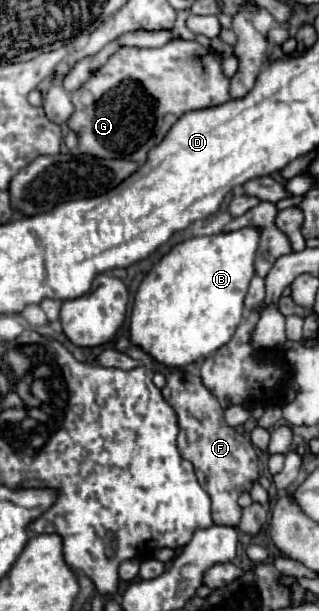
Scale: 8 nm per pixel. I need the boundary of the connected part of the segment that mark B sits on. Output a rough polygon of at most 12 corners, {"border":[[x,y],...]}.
{"border":[[260,228],[176,244],[142,280],[130,340],[160,364],[242,322]]}

